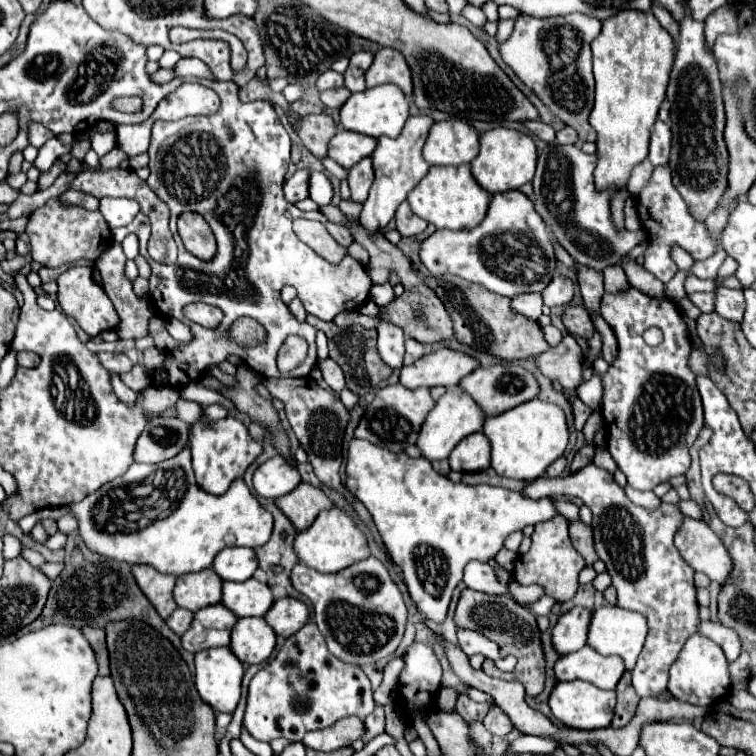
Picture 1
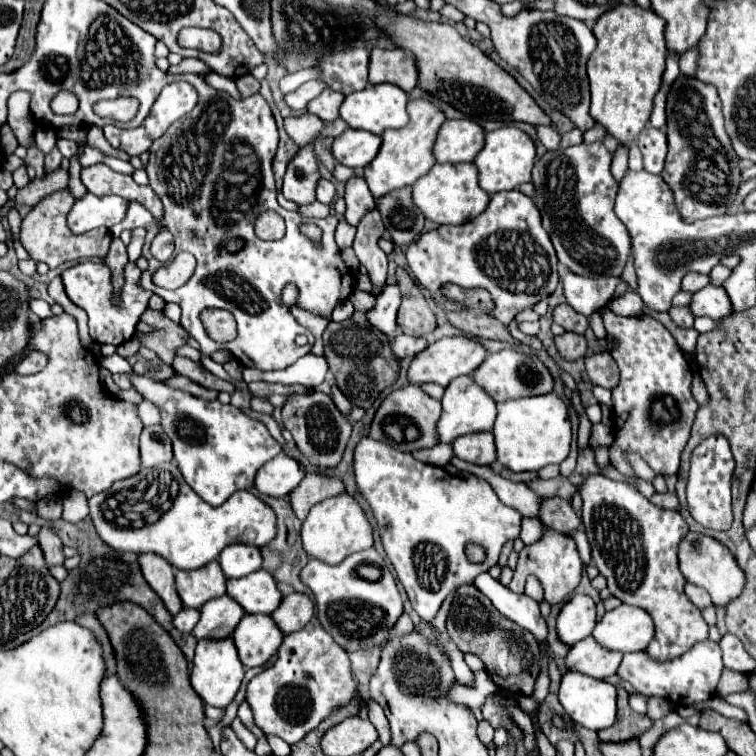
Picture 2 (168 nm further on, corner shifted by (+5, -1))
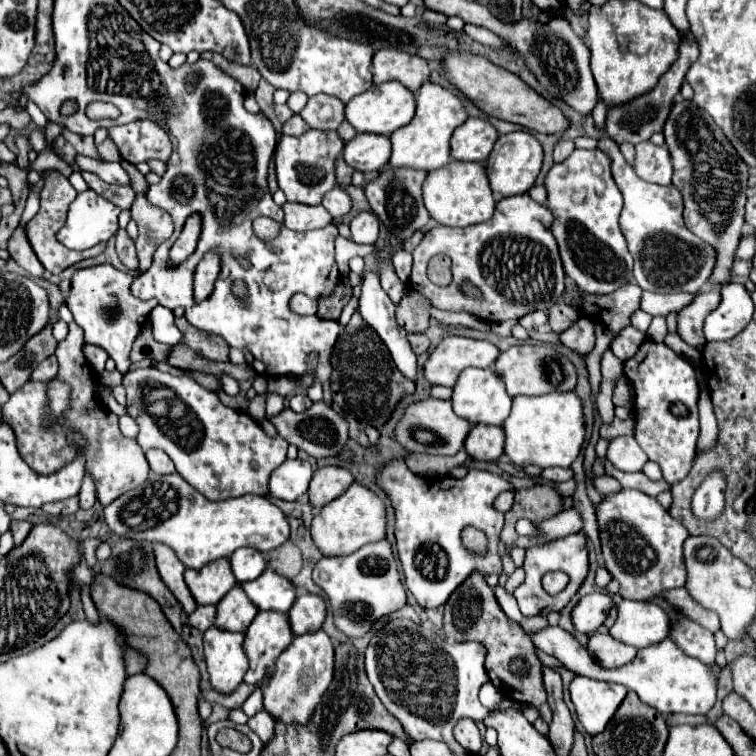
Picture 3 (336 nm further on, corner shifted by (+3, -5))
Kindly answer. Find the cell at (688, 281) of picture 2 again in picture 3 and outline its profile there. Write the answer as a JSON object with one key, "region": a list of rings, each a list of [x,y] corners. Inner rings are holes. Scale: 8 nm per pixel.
{"region":[[[643,292],[641,298],[641,310],[649,312],[651,316],[667,316],[671,312],[683,310],[695,296],[681,292],[681,294],[659,294]]]}

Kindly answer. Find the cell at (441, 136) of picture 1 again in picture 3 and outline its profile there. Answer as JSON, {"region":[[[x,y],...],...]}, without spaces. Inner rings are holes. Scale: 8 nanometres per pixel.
{"region":[[[469,118],[463,126],[453,132],[451,138],[451,156],[455,160],[473,160],[485,162],[493,150],[495,140],[499,138],[495,126],[481,118]]]}

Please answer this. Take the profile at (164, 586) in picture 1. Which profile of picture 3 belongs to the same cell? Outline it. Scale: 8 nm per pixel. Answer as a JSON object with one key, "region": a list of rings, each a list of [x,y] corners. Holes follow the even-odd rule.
{"region":[[[161,542],[155,544],[155,560],[157,560],[157,568],[159,568],[163,582],[177,596],[183,610],[187,614],[191,614],[197,608],[197,602],[195,602],[193,594],[187,590],[187,584],[183,580],[183,572],[185,572],[183,562],[177,558],[177,554],[169,546],[165,546]]]}

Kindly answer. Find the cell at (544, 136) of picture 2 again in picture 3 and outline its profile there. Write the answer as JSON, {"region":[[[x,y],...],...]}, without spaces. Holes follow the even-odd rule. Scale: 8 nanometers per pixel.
{"region":[[[561,140],[561,142],[555,146],[555,162],[567,160],[573,150],[575,150],[575,146],[573,146],[571,140]]]}

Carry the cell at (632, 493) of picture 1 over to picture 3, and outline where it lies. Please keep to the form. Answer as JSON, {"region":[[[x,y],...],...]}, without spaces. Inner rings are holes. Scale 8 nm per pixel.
{"region":[[[605,460],[605,472],[609,474],[609,476],[613,476],[615,480],[619,480],[619,484],[623,486],[623,488],[633,488],[633,490],[639,490],[639,492],[643,492],[643,494],[647,494],[647,496],[657,496],[659,492],[665,492],[665,490],[669,490],[671,486],[667,484],[667,482],[663,482],[663,480],[657,480],[657,482],[653,482],[653,480],[649,480],[643,472],[621,472],[621,470],[617,470],[611,462],[607,462]]]}

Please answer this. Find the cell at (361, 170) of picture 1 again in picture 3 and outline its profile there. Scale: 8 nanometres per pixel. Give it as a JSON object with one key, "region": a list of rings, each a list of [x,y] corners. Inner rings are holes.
{"region":[[[361,212],[351,220],[351,240],[357,244],[375,244],[379,238],[379,220],[371,212]]]}

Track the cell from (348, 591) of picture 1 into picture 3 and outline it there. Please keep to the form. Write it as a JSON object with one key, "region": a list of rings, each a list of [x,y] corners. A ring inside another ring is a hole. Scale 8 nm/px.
{"region":[[[387,540],[367,544],[349,556],[321,558],[313,570],[313,582],[325,590],[335,624],[347,636],[363,636],[377,618],[405,606],[401,574],[397,570],[393,548]]]}

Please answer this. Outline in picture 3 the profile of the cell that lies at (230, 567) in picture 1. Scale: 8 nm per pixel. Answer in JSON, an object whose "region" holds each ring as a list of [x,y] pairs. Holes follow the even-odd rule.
{"region":[[[239,548],[231,556],[231,568],[239,582],[249,582],[265,570],[267,562],[263,554],[255,548]]]}

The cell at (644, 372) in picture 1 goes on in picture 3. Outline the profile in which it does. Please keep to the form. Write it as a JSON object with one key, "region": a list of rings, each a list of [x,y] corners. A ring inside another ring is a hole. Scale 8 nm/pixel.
{"region":[[[643,342],[639,352],[625,360],[625,376],[635,388],[635,438],[649,460],[661,466],[663,478],[673,484],[683,480],[695,460],[695,442],[699,436],[699,382],[693,366],[673,354],[665,344]]]}

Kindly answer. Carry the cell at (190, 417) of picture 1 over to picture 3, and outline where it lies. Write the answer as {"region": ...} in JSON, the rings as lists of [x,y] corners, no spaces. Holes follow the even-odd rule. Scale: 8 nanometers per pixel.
{"region":[[[129,414],[119,416],[119,430],[121,430],[121,434],[123,434],[125,438],[127,438],[127,436],[129,436],[129,438],[135,438],[137,432],[139,432],[135,418],[131,418]]]}

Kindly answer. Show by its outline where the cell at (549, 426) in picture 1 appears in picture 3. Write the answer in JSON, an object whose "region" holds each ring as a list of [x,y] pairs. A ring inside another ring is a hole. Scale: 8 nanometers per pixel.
{"region":[[[575,392],[543,394],[543,396],[515,396],[513,410],[503,424],[507,440],[505,454],[517,466],[535,464],[539,468],[561,466],[569,468],[579,456],[585,442],[585,414],[583,402]]]}

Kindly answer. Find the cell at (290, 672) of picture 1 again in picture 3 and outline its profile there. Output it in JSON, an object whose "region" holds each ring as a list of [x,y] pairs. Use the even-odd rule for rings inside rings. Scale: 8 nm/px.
{"region":[[[323,630],[295,636],[293,642],[283,650],[283,654],[279,654],[275,670],[269,682],[263,686],[263,708],[279,722],[307,724],[331,680],[333,680],[331,638]]]}

